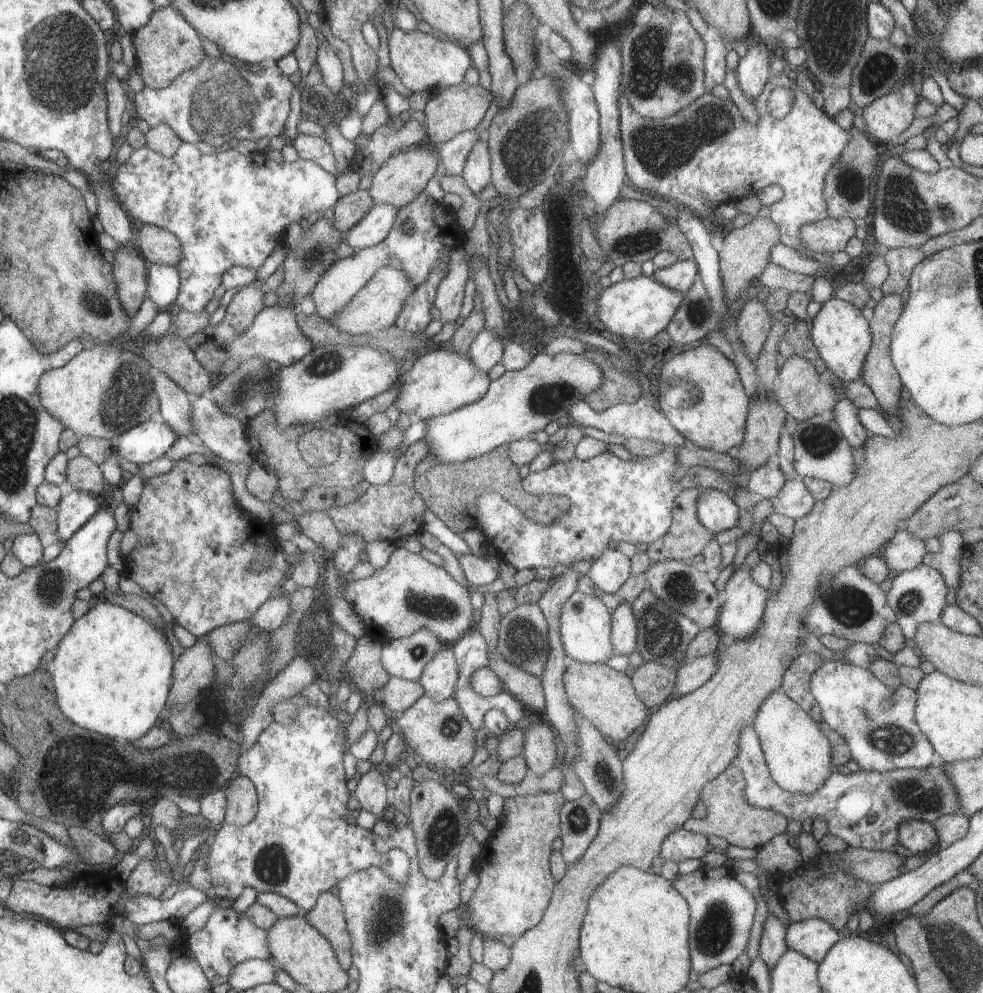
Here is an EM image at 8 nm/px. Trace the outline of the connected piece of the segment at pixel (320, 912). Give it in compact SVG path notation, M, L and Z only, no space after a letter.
M322 892L317 906L304 916L330 940L340 963L346 969L350 968L353 964L353 940L348 929L345 908L337 892Z

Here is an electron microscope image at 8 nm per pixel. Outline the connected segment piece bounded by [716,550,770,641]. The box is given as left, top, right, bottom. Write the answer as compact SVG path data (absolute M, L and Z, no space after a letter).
M754 550L748 554L739 569L736 569L726 581L721 591L722 603L717 620L716 628L721 636L728 634L735 641L745 639L761 625L762 615L769 597L770 591L762 588L754 579L751 573L759 567L762 560L758 551Z

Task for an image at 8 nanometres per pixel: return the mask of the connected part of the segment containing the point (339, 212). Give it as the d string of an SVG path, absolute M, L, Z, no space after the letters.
M358 189L356 192L344 195L334 206L333 227L341 233L350 230L370 212L375 205L367 190Z

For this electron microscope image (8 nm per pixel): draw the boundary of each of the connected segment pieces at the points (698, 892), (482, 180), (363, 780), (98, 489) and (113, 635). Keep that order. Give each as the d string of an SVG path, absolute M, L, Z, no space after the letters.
M722 865L717 868L702 866L692 874L678 874L674 880L677 891L691 904L691 953L693 969L702 975L721 964L732 964L749 944L750 929L758 908L754 892L741 883L732 868Z
M483 134L474 143L463 170L463 178L473 193L491 182L491 156L486 136Z
M372 768L366 774L359 776L354 789L357 809L365 809L374 813L378 821L382 820L388 806L388 788L380 771Z
M82 454L68 464L65 480L70 482L74 490L92 494L95 497L102 493L105 482L99 465Z
M100 600L99 604L92 607L83 617L78 618L77 622L71 628L68 635L61 640L59 649L56 652L55 658L49 665L50 673L52 674L52 680L54 683L55 692L57 694L57 703L60 710L74 723L80 725L82 728L88 729L107 736L108 738L117 741L130 741L134 742L141 736L144 736L151 728L156 724L162 708L168 704L169 696L168 692L171 691L170 684L173 684L174 666L174 654L164 631L159 629L156 625L149 623L145 618L133 613L124 607L113 605L106 600Z

